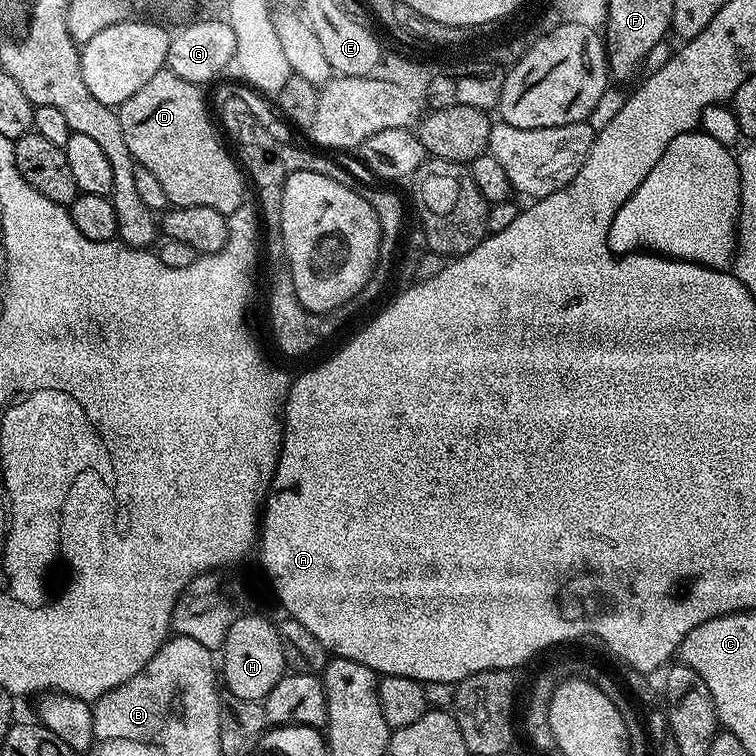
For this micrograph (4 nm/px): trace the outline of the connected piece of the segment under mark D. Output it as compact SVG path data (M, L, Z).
M162 70L154 74L142 90L130 94L130 98L119 105L122 134L137 165L154 174L162 186L169 205L178 208L210 206L230 214L246 203L246 176L234 156L232 161L231 154L220 145L216 137L217 125L212 125L200 92L203 91L197 85L178 78L173 72Z

